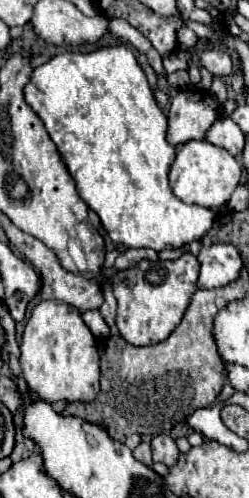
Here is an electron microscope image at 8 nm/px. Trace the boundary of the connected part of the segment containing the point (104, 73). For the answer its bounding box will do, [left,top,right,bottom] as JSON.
[25,46,215,252]

